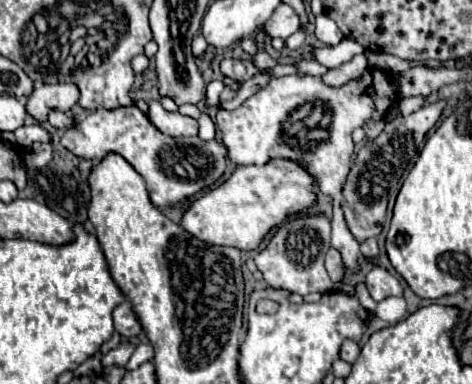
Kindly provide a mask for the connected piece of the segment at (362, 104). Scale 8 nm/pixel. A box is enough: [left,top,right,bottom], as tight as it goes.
[217,68,397,274]

